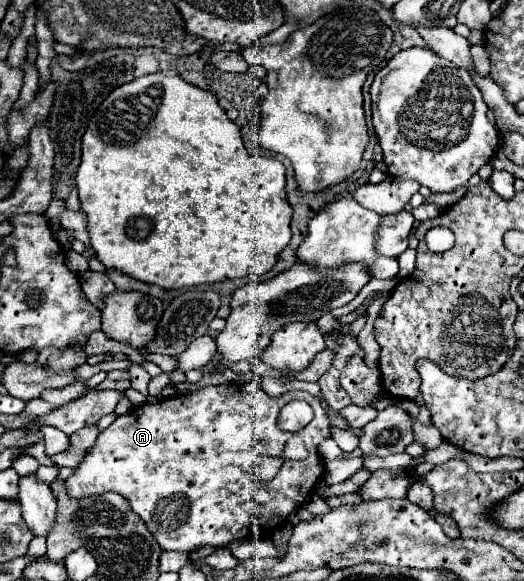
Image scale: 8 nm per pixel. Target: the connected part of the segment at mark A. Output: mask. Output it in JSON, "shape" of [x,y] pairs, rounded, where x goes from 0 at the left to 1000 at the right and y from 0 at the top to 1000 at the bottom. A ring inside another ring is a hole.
{"shape":[[[483,651],[479,657],[464,657],[464,661],[441,657],[441,661],[426,661],[426,664],[391,664],[391,668],[380,668],[380,671],[372,671],[372,675],[365,675],[365,678],[338,678],[338,682],[330,682],[330,685],[315,685],[315,688],[307,688],[307,692],[300,692],[300,695],[269,695],[269,699],[258,699],[258,702],[246,706],[242,713],[223,716],[223,723],[219,723],[208,737],[200,737],[200,740],[189,747],[189,754],[181,757],[181,764],[174,768],[174,775],[162,781],[162,788],[155,792],[155,799],[143,806],[143,812],[124,826],[124,843],[128,843],[132,854],[139,854],[143,861],[147,861],[147,857],[162,857],[162,854],[185,854],[185,850],[197,850],[197,847],[223,847],[223,850],[231,850],[239,861],[246,861],[254,881],[277,898],[277,905],[284,909],[284,916],[292,919],[292,926],[303,933],[303,940],[307,940],[311,950],[353,950],[353,954],[361,954],[361,950],[368,950],[368,947],[376,947],[376,943],[387,943],[387,940],[426,943],[426,940],[433,940],[437,933],[464,929],[464,926],[479,926],[479,929],[513,926],[513,919],[517,919],[536,898],[544,898],[548,888],[552,888],[567,871],[574,871],[574,867],[590,857],[590,850],[597,850],[605,830],[616,823],[616,812],[620,812],[616,795],[613,795],[609,778],[605,778],[605,768],[609,768],[609,761],[620,757],[624,750],[628,750],[628,723],[624,723],[624,716],[620,716],[620,706],[613,702],[609,688],[605,688],[601,682],[586,678],[586,675],[544,675],[544,678],[536,678],[532,685],[517,685],[517,682],[502,671],[502,664],[498,664],[498,657],[494,657],[490,651]],[[559,688],[582,688],[582,692],[590,692],[594,702],[597,702],[597,709],[601,709],[597,723],[594,723],[578,740],[567,744],[567,750],[578,757],[578,764],[582,764],[590,785],[586,785],[582,792],[540,792],[540,799],[536,799],[532,812],[525,816],[525,823],[502,826],[502,823],[494,819],[494,795],[498,795],[498,788],[502,788],[502,785],[517,785],[517,788],[536,785],[536,781],[540,781],[540,771],[544,771],[544,764],[548,764],[548,757],[555,754],[555,744],[536,740],[529,723],[532,723],[536,702],[548,699],[548,692],[559,692]]]}

